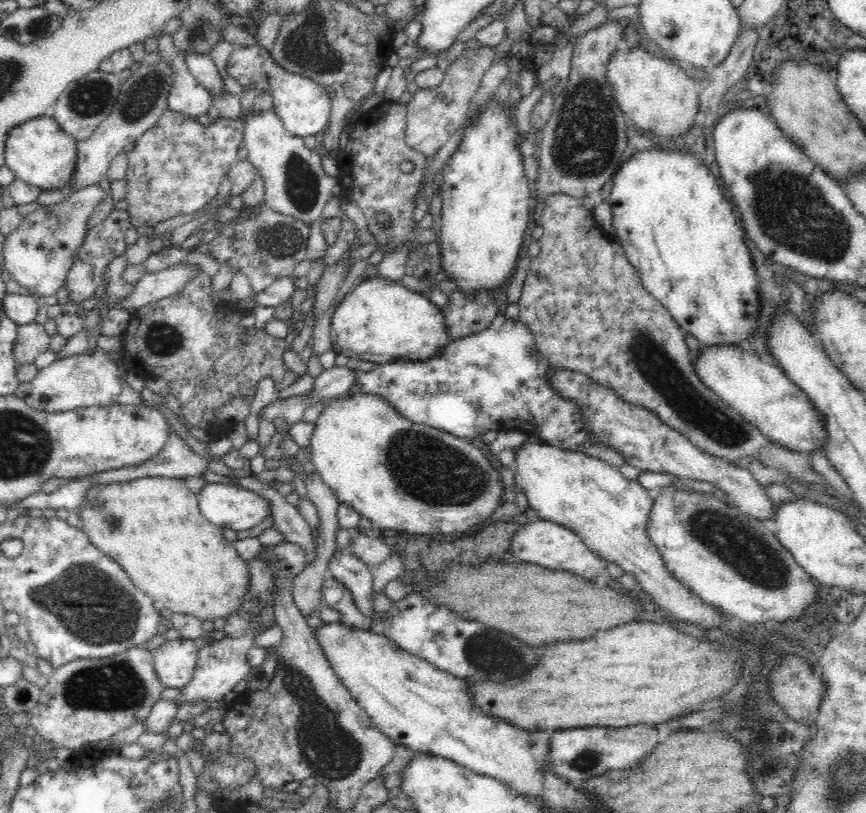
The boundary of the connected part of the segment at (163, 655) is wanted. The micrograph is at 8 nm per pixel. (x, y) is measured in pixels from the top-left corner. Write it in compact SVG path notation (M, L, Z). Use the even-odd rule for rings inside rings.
M192 640L167 641L154 653L154 669L168 688L184 688L193 678L199 650Z

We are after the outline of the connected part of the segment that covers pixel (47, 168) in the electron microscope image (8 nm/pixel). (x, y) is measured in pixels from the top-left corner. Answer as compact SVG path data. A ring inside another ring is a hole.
M51 112L11 126L4 139L5 164L20 180L44 190L67 185L77 162L77 142L67 135Z

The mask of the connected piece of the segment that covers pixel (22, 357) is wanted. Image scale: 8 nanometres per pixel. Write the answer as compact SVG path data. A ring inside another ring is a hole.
M36 321L17 326L17 335L13 346L16 366L33 364L42 352L50 350L52 335L44 329L44 325Z

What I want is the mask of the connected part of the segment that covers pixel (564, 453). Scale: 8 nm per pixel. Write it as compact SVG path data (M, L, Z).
M531 439L513 450L516 467L513 478L516 488L526 495L528 507L536 512L536 518L560 523L574 530L594 553L600 554L606 560L617 562L624 571L634 574L639 581L638 586L651 594L662 610L668 612L669 618L679 618L688 622L700 623L702 626L720 624L722 610L714 610L715 606L706 604L700 597L692 594L665 569L662 559L645 535L646 521L650 512L652 495L635 480L622 477L619 469L595 457L586 456L577 451L562 450L557 446L543 442L533 442Z

